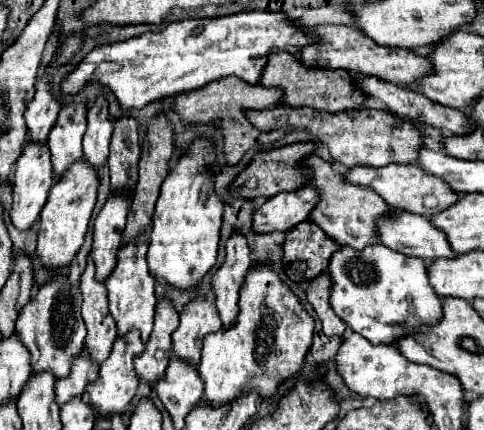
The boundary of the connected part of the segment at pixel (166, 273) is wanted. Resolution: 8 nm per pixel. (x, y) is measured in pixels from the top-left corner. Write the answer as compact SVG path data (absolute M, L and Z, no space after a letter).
M196 138L190 152L178 160L174 170L166 176L156 210L152 216L150 244L148 244L148 268L156 280L164 280L172 288L190 292L216 264L220 226L222 226L222 202L214 194L214 180L206 166L214 162L214 148L206 138Z

